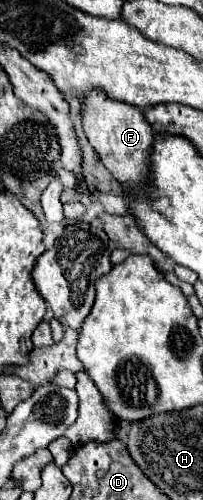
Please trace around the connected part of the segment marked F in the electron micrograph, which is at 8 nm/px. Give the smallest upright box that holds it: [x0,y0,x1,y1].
[82,89,154,191]

